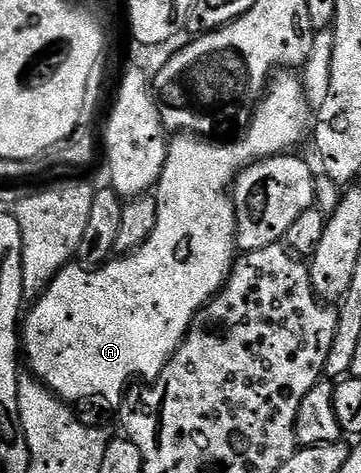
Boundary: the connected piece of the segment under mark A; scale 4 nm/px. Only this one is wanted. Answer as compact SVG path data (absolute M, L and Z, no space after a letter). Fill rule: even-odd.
M279 73L270 80L263 98L259 100L259 105L255 109L255 115L251 118L251 124L245 128L244 135L247 136L240 143L211 143L215 141L207 137L196 137L190 133L183 133L172 138L167 148L165 169L153 191L157 205L157 225L153 225L153 233L149 233L149 237L137 250L120 254L94 269L88 269L86 266L75 267L76 265L63 267L61 273L57 273L57 277L53 277L51 284L43 290L43 294L30 304L31 312L29 312L29 307L21 323L21 351L25 356L26 366L27 363L31 366L30 374L68 405L83 403L86 399L104 399L107 403L119 405L122 404L129 390L129 384L135 381L130 381L130 379L135 379L140 375L143 381L155 380L165 369L168 361L175 356L175 350L183 343L183 338L187 336L187 330L191 327L196 315L225 286L227 278L231 276L231 267L237 258L237 248L235 246L235 201L229 192L232 190L235 176L240 171L244 171L250 163L256 163L259 159L268 159L271 155L290 152L294 148L291 146L302 137L303 130L306 127L308 130L309 111L307 115L307 110L309 110L309 104L306 93L303 91L302 78L295 73Z

